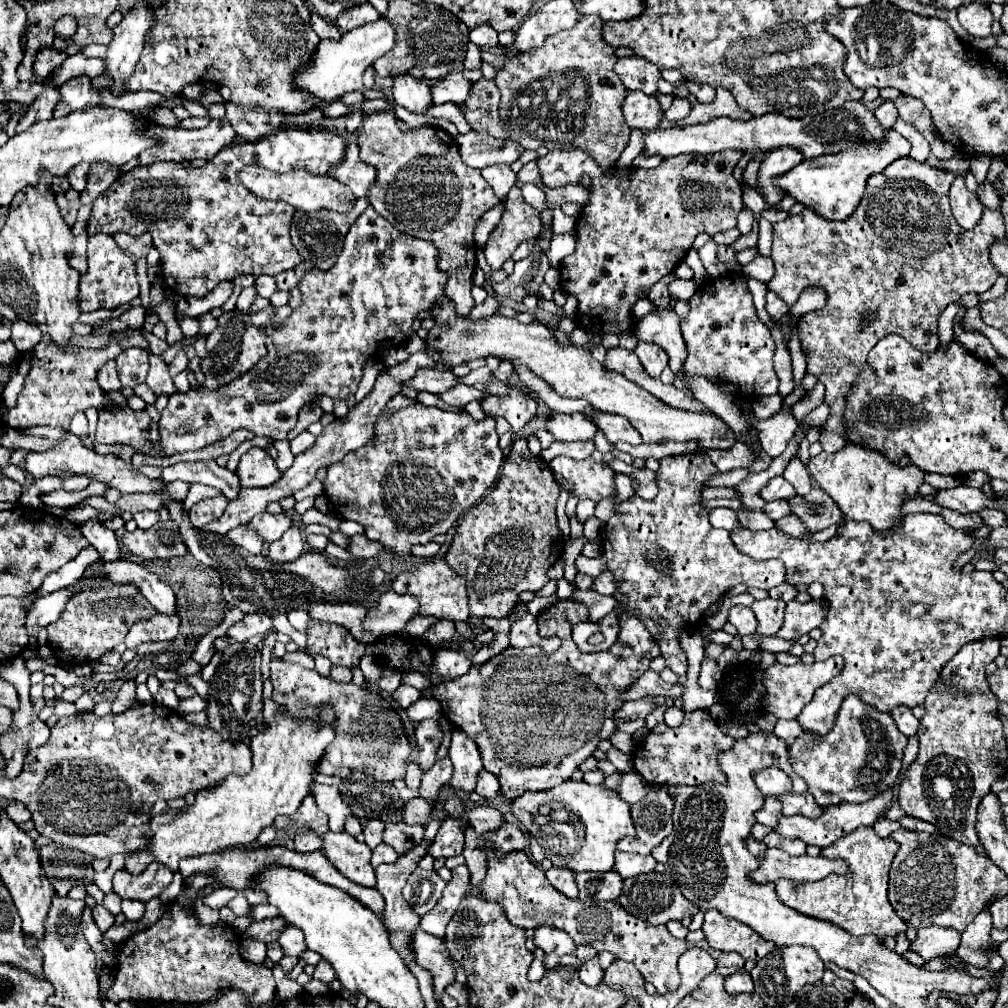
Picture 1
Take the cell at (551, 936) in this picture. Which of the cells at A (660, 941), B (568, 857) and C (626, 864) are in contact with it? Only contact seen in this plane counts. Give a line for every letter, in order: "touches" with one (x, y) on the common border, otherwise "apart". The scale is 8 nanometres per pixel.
A: touches (559, 929)
B: apart
C: apart

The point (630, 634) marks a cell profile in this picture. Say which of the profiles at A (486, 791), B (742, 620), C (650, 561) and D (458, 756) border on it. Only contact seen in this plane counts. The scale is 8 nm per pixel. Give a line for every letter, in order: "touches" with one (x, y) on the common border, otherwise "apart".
A: touches (493, 775)
B: apart
C: touches (596, 651)
D: touches (473, 743)

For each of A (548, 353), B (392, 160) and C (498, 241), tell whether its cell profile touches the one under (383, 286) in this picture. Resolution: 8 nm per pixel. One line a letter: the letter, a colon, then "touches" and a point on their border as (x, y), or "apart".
A: touches (437, 302)
B: touches (418, 238)
C: apart

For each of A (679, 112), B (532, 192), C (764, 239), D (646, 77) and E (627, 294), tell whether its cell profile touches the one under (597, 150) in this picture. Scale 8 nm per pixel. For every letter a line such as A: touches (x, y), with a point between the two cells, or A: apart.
A: apart
B: apart
C: apart
D: touches (618, 75)
E: touches (587, 153)

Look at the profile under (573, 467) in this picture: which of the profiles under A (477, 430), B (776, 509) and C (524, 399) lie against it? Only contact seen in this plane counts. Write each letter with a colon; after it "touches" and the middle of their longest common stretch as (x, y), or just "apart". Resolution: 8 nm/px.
A: apart
B: apart
C: apart

